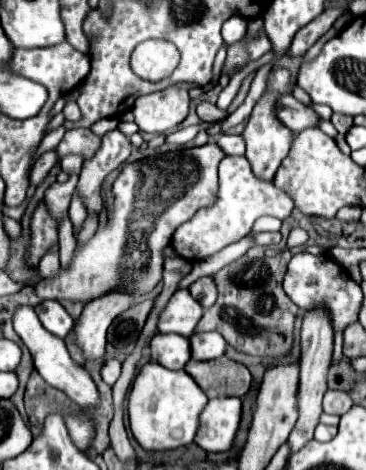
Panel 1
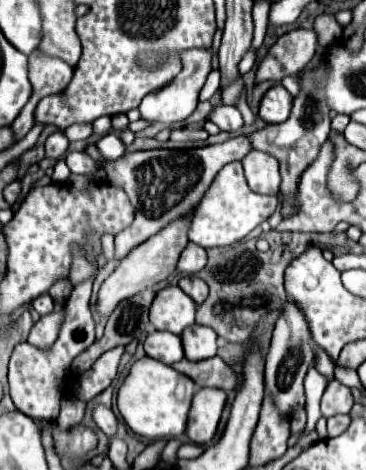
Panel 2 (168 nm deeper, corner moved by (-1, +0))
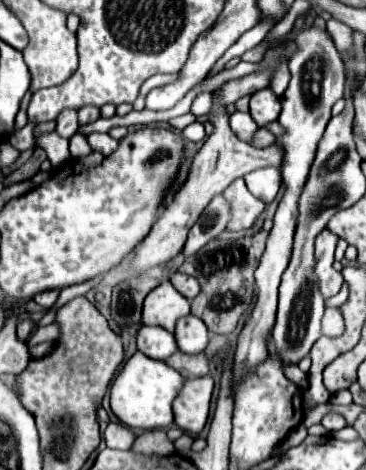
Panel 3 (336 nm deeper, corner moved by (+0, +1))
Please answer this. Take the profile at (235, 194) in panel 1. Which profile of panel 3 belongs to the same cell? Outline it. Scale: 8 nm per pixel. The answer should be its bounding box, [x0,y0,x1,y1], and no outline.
[224,179,264,231]

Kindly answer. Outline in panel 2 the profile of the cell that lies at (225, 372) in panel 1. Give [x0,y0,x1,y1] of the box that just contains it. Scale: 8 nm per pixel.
[173,356,239,392]

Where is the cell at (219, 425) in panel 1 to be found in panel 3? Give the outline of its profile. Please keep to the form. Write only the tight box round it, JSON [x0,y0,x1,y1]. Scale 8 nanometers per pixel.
[172,375,214,435]

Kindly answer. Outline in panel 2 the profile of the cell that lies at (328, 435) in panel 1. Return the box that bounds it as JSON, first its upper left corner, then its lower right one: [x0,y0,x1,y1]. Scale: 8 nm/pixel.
[327,414,349,438]

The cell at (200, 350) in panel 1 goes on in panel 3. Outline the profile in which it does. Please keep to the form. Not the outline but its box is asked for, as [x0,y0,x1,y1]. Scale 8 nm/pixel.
[174,315,210,353]

